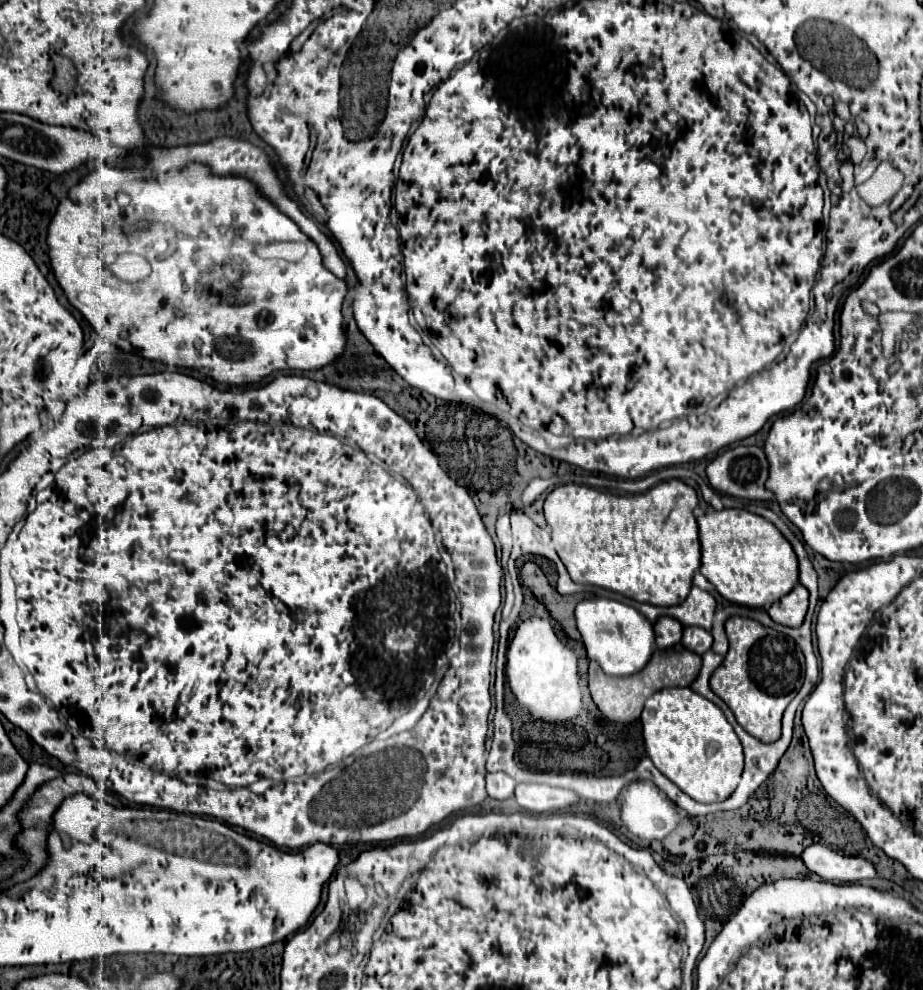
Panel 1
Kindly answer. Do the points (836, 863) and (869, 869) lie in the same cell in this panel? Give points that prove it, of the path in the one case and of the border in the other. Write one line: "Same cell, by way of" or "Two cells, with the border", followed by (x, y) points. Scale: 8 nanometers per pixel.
Same cell, by way of (864, 873)

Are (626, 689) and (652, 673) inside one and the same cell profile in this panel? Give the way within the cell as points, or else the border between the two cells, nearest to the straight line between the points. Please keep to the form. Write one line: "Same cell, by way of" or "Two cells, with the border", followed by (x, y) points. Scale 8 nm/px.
Same cell, by way of (636, 679)

